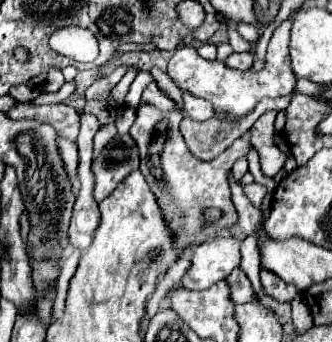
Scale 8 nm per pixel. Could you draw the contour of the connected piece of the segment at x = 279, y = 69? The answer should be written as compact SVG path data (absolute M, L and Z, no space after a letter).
M292 19L284 21L272 35L268 43L268 53L266 53L266 67L262 71L254 73L240 73L236 69L226 67L220 61L206 61L202 59L194 47L180 47L174 51L172 59L168 61L168 75L170 79L178 85L180 91L190 93L194 97L202 97L214 105L214 109L226 111L230 117L240 117L246 115L254 109L254 105L262 99L268 97L282 97L290 95L292 89L296 87L296 77L290 71L290 59L288 59L288 41L290 41L290 27Z

